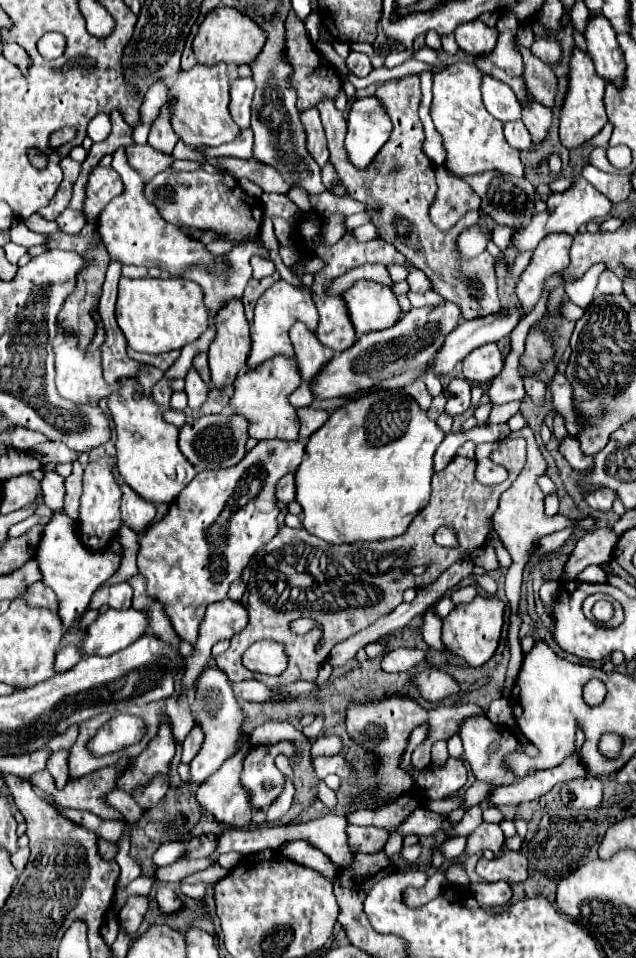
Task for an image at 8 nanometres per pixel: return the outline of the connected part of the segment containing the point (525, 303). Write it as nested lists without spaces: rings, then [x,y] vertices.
[[[548,234],[534,250],[528,268],[522,272],[516,286],[520,306],[528,314],[540,300],[546,278],[568,266],[568,250],[572,246],[572,234]]]

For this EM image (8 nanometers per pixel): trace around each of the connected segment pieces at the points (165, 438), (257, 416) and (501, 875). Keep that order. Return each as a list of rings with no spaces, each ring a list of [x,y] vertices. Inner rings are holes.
[[[122,378],[122,388],[108,396],[108,408],[116,424],[116,460],[118,472],[124,482],[136,490],[136,494],[150,504],[172,504],[182,488],[196,476],[194,466],[184,458],[178,448],[178,428],[162,418],[162,408],[154,400],[134,400],[134,392],[140,392],[138,382]]]
[[[296,356],[270,358],[268,362],[264,362],[264,366],[256,366],[256,370],[246,370],[242,376],[238,376],[230,406],[236,414],[242,414],[252,422],[250,424],[252,438],[298,440],[298,416],[296,416],[296,410],[288,404],[288,394],[292,394],[300,386],[300,382],[302,378],[296,366]]]
[[[504,850],[494,860],[480,858],[476,872],[486,882],[504,880],[510,884],[518,884],[518,882],[524,882],[528,878],[528,858],[522,852]]]

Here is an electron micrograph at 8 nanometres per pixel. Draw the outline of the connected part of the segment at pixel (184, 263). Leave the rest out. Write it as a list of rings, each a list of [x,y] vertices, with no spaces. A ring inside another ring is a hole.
[[[118,148],[114,152],[112,168],[122,176],[124,180],[124,194],[109,202],[97,219],[97,230],[100,239],[108,248],[110,258],[120,260],[122,264],[134,264],[134,266],[156,266],[164,272],[168,272],[172,278],[182,278],[182,274],[190,266],[202,266],[210,274],[228,274],[230,264],[224,256],[214,256],[206,250],[206,246],[200,240],[190,238],[186,232],[182,232],[178,226],[172,226],[160,218],[156,206],[148,202],[144,196],[146,180],[140,178],[140,174],[128,164],[126,148]]]

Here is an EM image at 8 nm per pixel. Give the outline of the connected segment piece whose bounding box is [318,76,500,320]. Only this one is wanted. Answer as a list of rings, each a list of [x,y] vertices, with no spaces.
[[[406,76],[400,80],[384,82],[376,90],[376,98],[382,102],[386,114],[392,120],[392,134],[388,142],[382,146],[380,154],[374,158],[374,162],[368,164],[366,170],[354,170],[352,162],[348,162],[344,150],[347,121],[342,112],[334,106],[334,100],[324,98],[324,102],[320,102],[318,106],[324,132],[328,138],[330,162],[334,164],[348,194],[368,206],[368,214],[376,224],[380,238],[394,244],[396,250],[404,254],[408,264],[416,266],[418,270],[424,270],[424,274],[428,274],[428,280],[432,282],[434,292],[438,292],[442,298],[462,308],[464,320],[500,312],[498,282],[494,274],[496,260],[490,256],[490,252],[484,250],[484,254],[478,254],[468,262],[460,262],[460,258],[456,258],[456,234],[461,234],[478,221],[478,211],[469,210],[448,232],[438,230],[430,220],[428,208],[436,198],[438,186],[434,178],[434,166],[422,152],[424,128],[418,118],[418,104],[420,104],[418,76]]]

